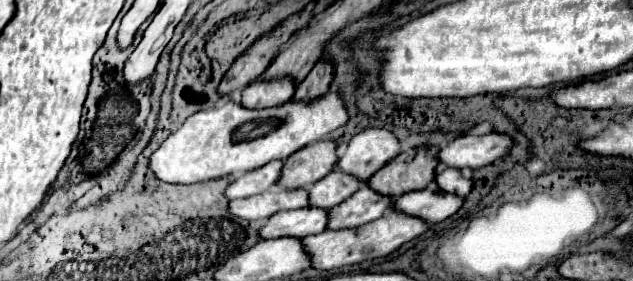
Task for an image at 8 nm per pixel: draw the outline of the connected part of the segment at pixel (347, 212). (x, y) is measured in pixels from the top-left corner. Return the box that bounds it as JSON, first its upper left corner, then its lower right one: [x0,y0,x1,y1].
[328,186,396,230]

